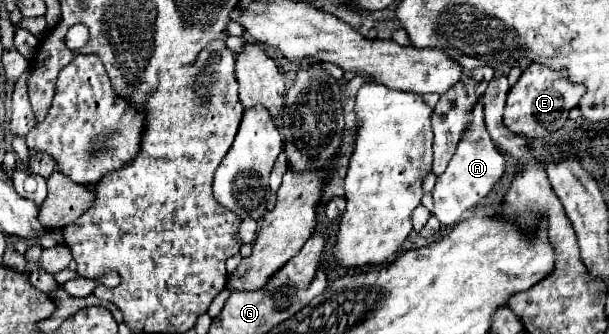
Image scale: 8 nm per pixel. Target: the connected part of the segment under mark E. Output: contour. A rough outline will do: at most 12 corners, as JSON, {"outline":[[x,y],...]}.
{"outline":[[530,65],[508,93],[504,125],[526,139],[566,123],[584,85]]}

